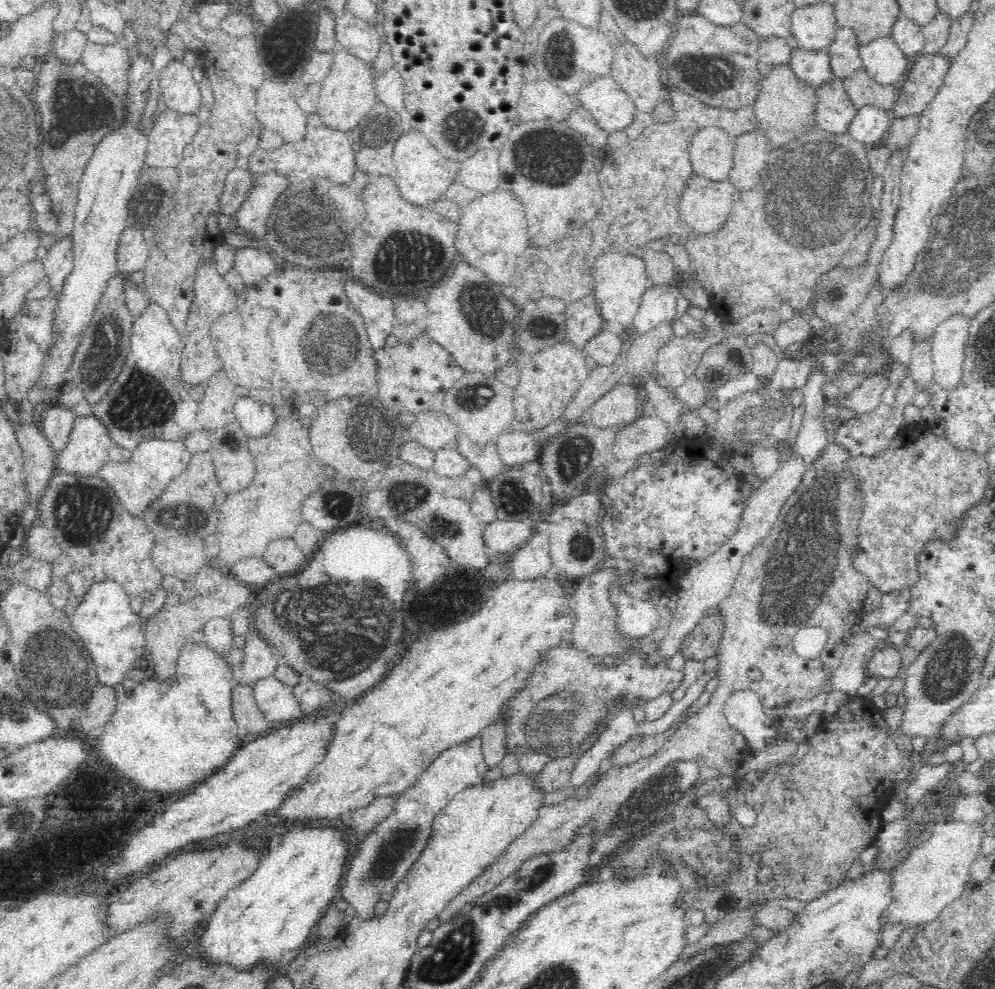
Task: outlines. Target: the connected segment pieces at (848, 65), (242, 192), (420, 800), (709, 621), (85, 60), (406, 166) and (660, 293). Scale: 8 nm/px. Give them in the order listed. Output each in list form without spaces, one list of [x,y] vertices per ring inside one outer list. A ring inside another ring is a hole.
[[[837,28],[834,40],[829,44],[829,65],[832,75],[839,80],[850,77],[862,68],[855,32],[850,28]]]
[[[244,170],[228,172],[226,184],[224,184],[219,200],[221,213],[233,216],[242,204],[251,186],[252,183],[248,172],[244,172]]]
[[[480,736],[452,745],[444,750],[434,762],[419,776],[406,793],[394,802],[392,814],[360,842],[346,868],[339,895],[350,902],[364,916],[372,910],[372,902],[383,893],[392,892],[397,882],[405,878],[413,862],[422,854],[431,824],[436,813],[452,800],[465,786],[473,785],[484,778],[490,766],[482,753],[483,740]],[[366,910],[366,912],[364,912]]]
[[[717,614],[702,617],[702,621],[679,646],[679,651],[685,660],[704,662],[707,658],[716,656],[723,632],[722,616]]]
[[[88,42],[82,52],[82,64],[84,64],[84,70],[86,74],[94,72],[94,75],[98,76],[106,86],[110,86],[110,89],[116,94],[122,96],[122,92],[125,93],[126,82],[124,78],[128,76],[129,58],[130,53],[123,45],[123,43],[114,43],[111,45],[92,44]]]
[[[403,132],[395,135],[393,161],[398,166],[400,194],[414,206],[423,206],[443,199],[444,192],[454,182],[458,161],[448,159],[437,150],[427,136],[420,132]]]
[[[647,288],[642,293],[640,310],[634,318],[636,330],[646,332],[664,320],[676,318],[676,300],[681,300],[680,288]]]

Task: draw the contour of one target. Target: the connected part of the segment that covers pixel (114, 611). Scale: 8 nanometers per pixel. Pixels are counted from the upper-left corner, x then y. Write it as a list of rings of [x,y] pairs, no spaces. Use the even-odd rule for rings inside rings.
[[[92,584],[88,592],[82,596],[82,602],[76,606],[74,614],[68,618],[70,628],[76,636],[80,636],[82,646],[92,654],[92,662],[98,668],[98,686],[114,686],[118,684],[126,672],[132,668],[134,658],[144,652],[144,635],[140,631],[140,618],[130,610],[128,598],[120,584]]]

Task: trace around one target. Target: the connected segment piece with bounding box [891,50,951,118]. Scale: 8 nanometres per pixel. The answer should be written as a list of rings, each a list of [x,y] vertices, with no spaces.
[[[942,50],[935,53],[920,52],[913,57],[898,85],[899,92],[891,116],[904,118],[921,114],[935,98],[950,65],[950,57]]]

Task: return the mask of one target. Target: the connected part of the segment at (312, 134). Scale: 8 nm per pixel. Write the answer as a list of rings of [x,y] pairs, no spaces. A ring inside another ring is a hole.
[[[314,112],[306,118],[306,134],[298,142],[286,142],[280,148],[268,152],[268,158],[264,162],[264,150],[259,147],[250,154],[250,164],[248,170],[250,174],[260,176],[266,172],[276,172],[284,174],[291,180],[304,180],[308,176],[314,178],[328,178],[331,182],[340,182],[340,185],[348,186],[354,178],[354,150],[350,144],[350,138],[346,132],[340,132],[326,122]]]

